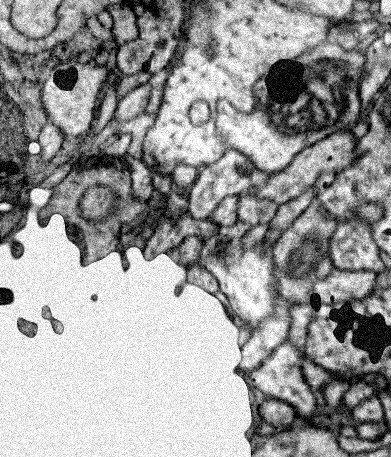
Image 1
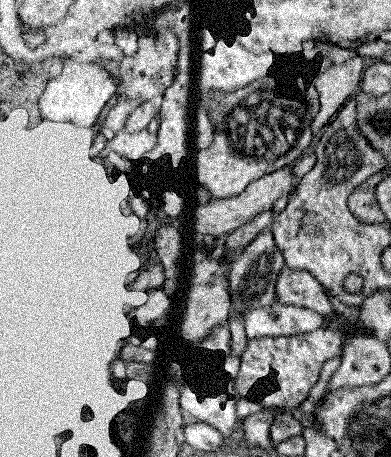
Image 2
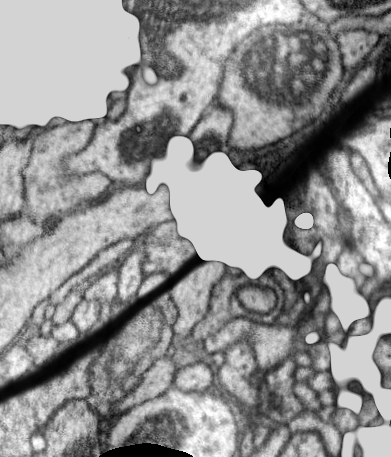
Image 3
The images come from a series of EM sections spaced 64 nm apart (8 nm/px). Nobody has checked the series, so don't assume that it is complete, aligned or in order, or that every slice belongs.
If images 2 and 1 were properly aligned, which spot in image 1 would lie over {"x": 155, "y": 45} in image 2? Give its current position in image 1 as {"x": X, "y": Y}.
{"x": 155, "y": 24}

